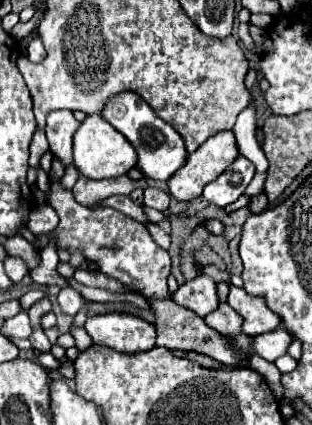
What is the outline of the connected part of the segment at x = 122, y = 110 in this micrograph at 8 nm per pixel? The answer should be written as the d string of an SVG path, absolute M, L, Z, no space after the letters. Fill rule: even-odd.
M123 92L123 94L115 96L113 100L109 100L105 104L105 110L103 110L101 116L113 128L117 128L131 142L131 146L137 150L137 168L147 178L169 180L185 164L187 150L185 150L185 144L183 144L181 136L177 136L173 126L163 122L159 116L155 116L151 106L143 98L139 98L137 94Z

